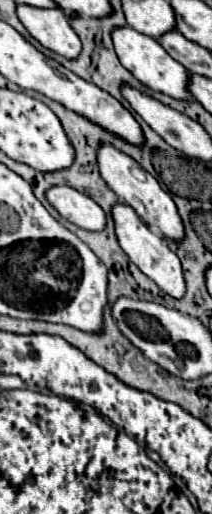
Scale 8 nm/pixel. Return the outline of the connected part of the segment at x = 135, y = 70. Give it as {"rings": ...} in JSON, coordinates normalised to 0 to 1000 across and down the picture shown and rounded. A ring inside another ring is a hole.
{"rings":[[[604,49],[585,53],[547,53],[528,60],[528,80],[538,80],[538,95],[557,103],[557,115],[566,123],[651,154],[670,158],[679,165],[698,165],[708,173],[726,177],[755,177],[755,181],[783,181],[821,193],[896,193],[887,177],[877,177],[877,161],[887,161],[887,138],[840,123],[821,119],[783,99],[774,91],[726,76],[726,72],[698,72]]]}

